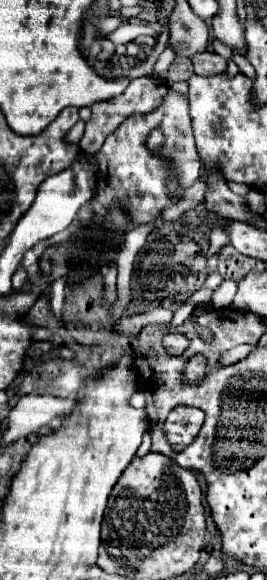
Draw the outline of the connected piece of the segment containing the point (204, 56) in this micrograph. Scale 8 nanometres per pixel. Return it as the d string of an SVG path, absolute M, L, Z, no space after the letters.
M198 52L190 60L198 76L214 76L214 74L226 72L226 64L228 64L228 60L218 56L216 52Z

